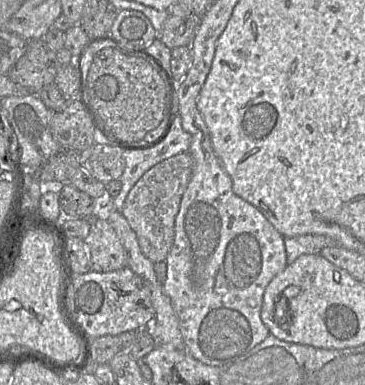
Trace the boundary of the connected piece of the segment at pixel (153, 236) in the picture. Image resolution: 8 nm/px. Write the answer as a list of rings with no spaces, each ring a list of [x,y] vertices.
[[[188,151],[170,157],[148,170],[126,197],[121,213],[135,232],[142,253],[154,264],[166,261],[173,244],[175,218],[192,170],[193,159]]]

